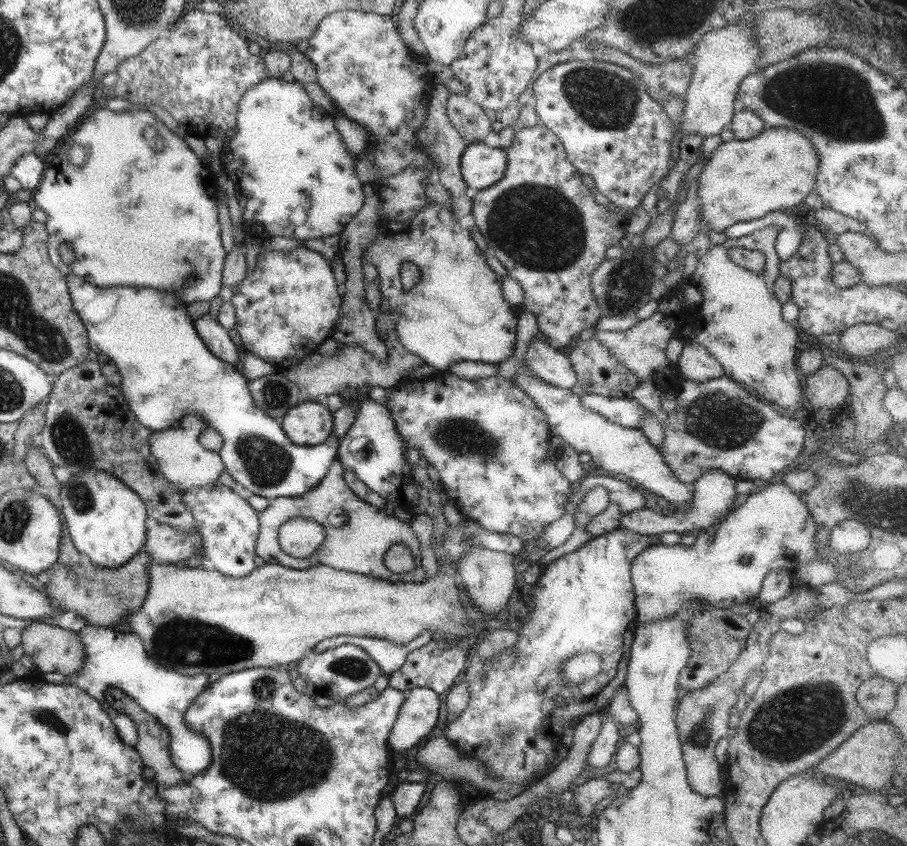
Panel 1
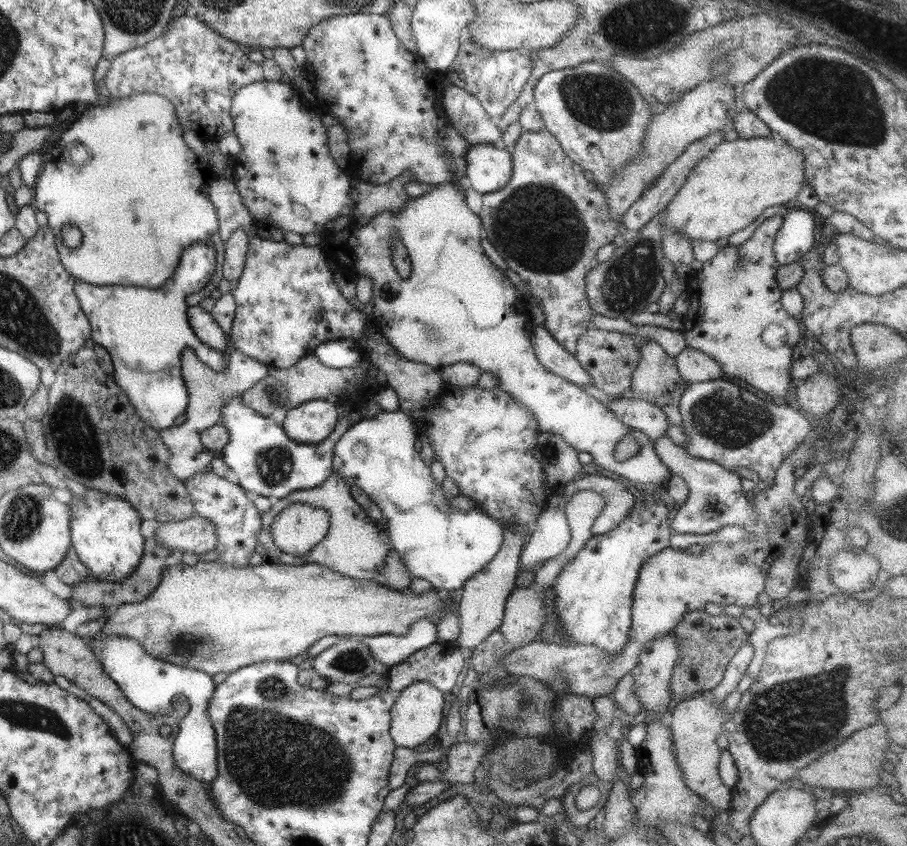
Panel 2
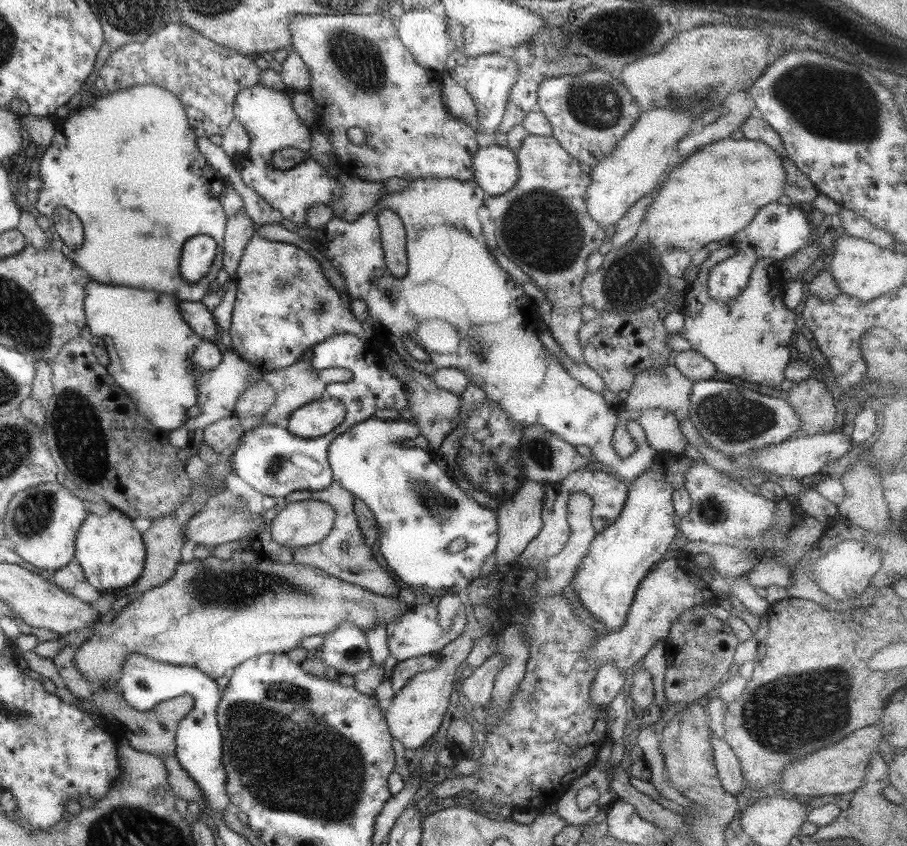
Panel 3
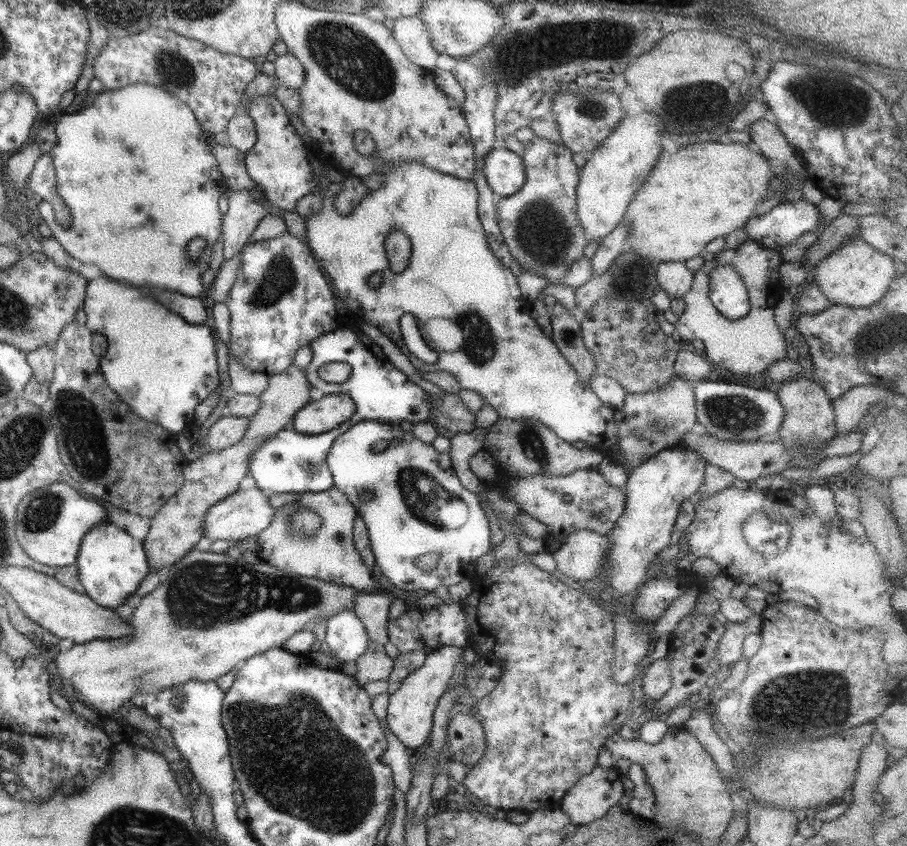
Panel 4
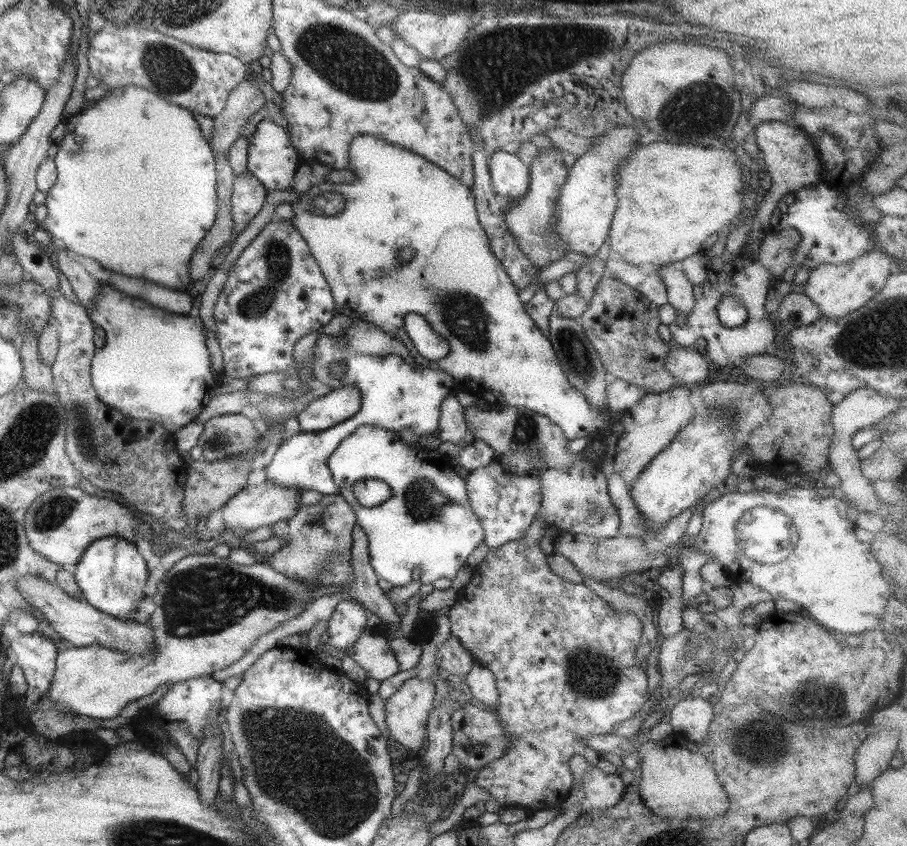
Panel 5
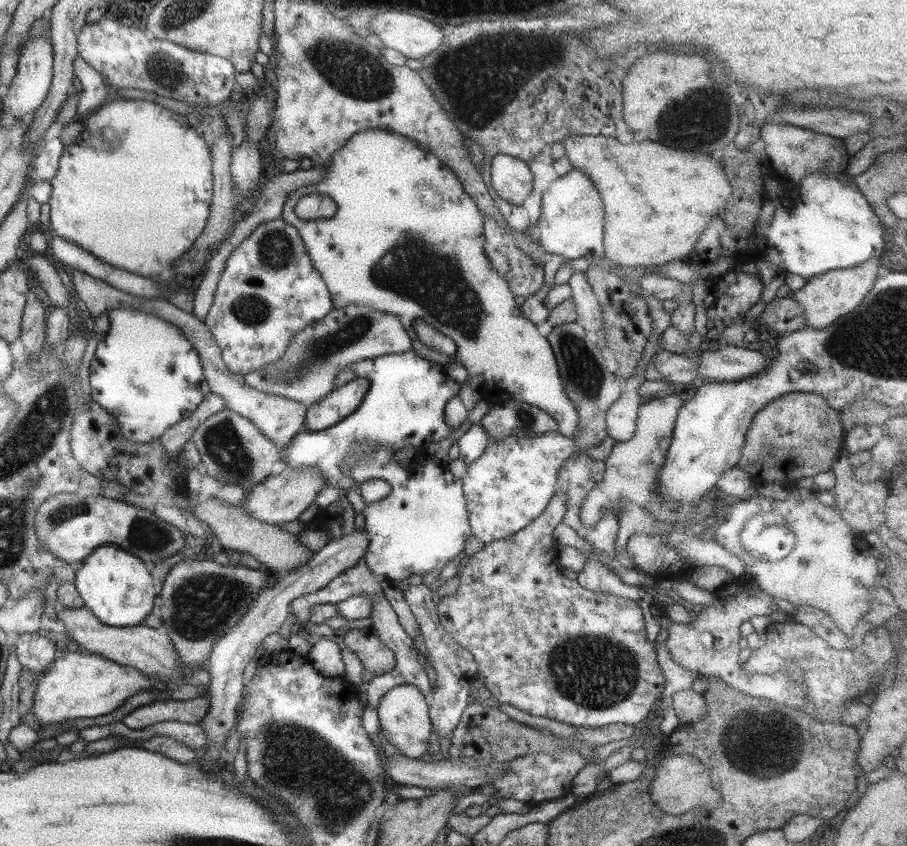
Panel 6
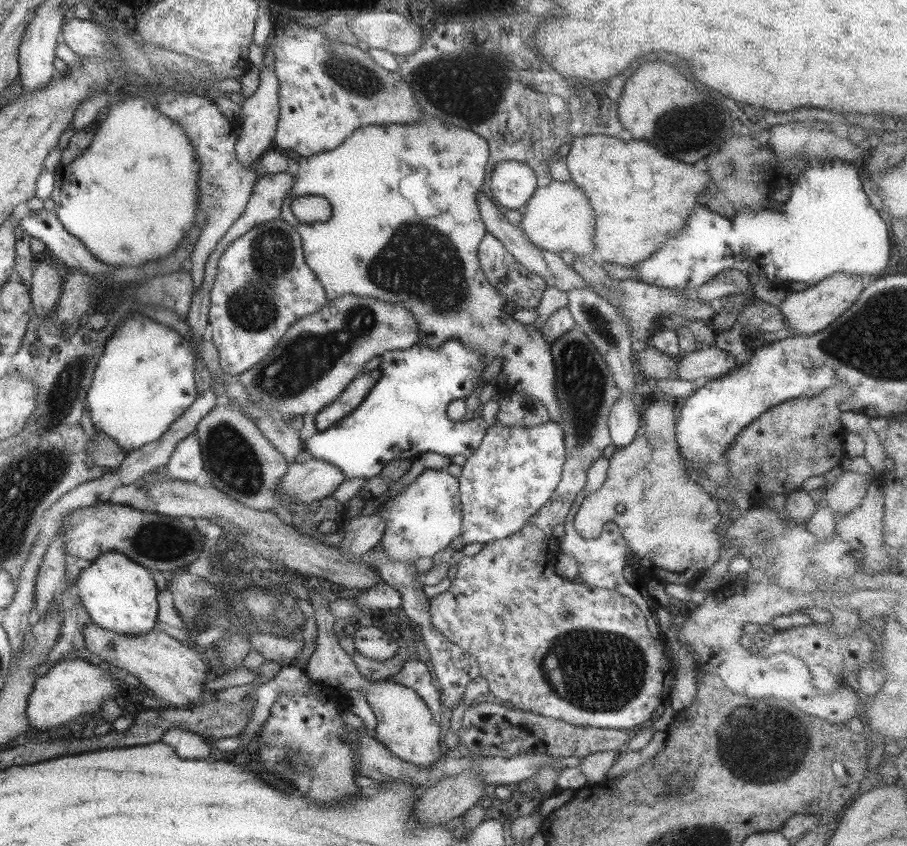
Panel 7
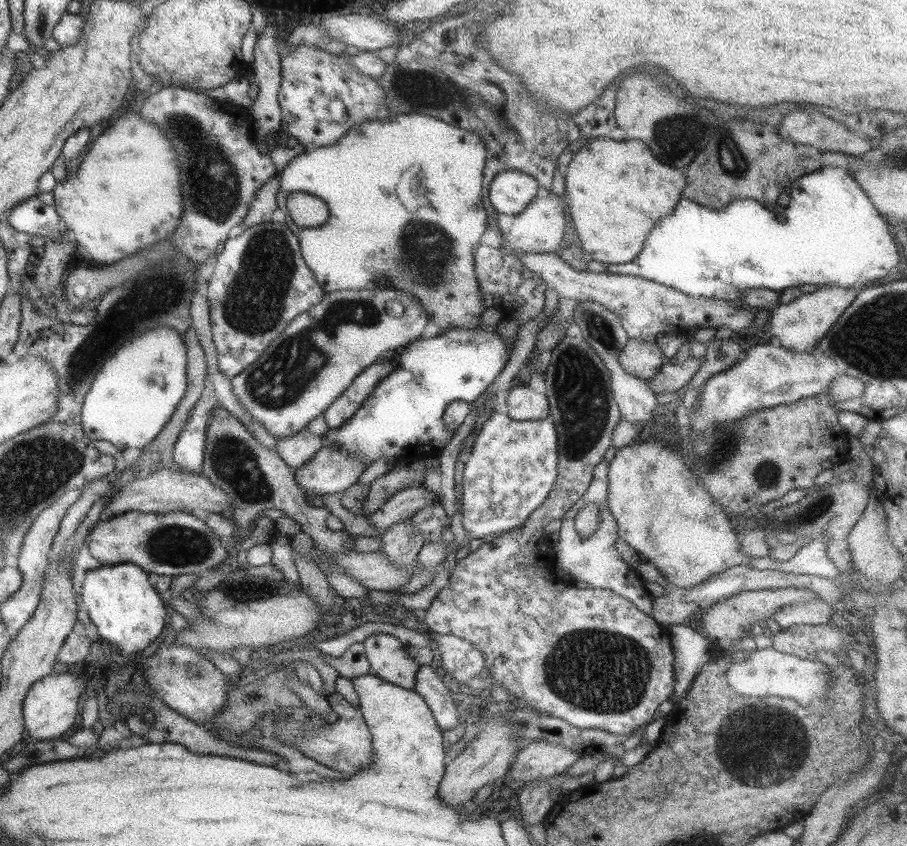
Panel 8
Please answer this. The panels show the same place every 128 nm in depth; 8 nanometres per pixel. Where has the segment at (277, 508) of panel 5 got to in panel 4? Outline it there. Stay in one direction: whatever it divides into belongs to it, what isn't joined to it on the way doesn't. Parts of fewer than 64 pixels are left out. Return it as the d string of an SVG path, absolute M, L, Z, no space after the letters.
M258 488L248 491L237 491L235 494L224 498L214 504L204 517L204 537L212 540L242 541L252 536L258 537L272 522L273 509L269 504L269 493Z

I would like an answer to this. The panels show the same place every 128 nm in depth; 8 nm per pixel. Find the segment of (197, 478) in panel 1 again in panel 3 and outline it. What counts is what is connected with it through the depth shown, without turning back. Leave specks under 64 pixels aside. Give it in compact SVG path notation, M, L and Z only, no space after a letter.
M224 350L222 362L213 370L202 373L197 380L198 390L196 406L200 409L200 414L187 419L185 424L175 430L169 431L168 438L170 444L177 450L177 456L182 464L188 463L190 457L200 454L200 446L204 443L203 430L218 422L221 418L234 416L237 398L242 396L251 385L250 376L259 372L253 364L246 362L237 352Z

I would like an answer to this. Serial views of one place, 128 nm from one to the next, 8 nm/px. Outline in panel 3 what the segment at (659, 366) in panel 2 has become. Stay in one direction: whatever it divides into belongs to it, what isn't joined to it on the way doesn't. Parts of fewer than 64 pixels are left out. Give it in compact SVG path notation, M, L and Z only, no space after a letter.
M672 360L660 368L639 372L634 379L632 388L627 392L627 396L622 403L623 408L618 412L619 422L613 432L613 449L615 453L618 454L620 458L626 459L638 450L637 442L630 436L629 431L625 427L625 422L635 420L642 409L662 409L674 414L678 420L682 418L688 419L689 394L692 392L692 385L693 381L688 380L688 378L676 368Z

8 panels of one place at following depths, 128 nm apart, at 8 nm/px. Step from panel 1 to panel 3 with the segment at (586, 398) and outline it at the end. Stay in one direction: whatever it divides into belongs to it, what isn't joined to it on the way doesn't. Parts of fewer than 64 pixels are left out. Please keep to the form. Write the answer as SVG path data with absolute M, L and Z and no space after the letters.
M642 409L635 421L644 429L648 444L657 452L684 454L687 439L680 431L679 420L662 409Z

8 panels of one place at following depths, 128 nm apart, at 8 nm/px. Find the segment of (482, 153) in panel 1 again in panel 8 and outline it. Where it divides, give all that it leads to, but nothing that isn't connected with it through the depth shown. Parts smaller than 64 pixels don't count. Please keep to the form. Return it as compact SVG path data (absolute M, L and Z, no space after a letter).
M524 171L499 172L491 182L489 199L499 214L520 214L534 200L539 182Z

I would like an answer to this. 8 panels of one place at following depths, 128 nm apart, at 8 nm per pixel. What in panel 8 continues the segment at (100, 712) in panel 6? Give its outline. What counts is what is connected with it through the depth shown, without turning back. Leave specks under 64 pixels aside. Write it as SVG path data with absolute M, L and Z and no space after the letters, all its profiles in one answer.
M70 671L50 673L47 677L35 682L31 692L24 702L23 714L25 718L26 740L43 741L56 739L62 735L76 720L76 710L86 692L88 678L84 674L73 674Z

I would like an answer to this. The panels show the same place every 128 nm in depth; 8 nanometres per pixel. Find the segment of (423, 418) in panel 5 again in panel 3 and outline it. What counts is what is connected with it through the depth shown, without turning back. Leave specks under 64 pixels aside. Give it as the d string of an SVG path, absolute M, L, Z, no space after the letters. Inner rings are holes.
M337 334L320 342L312 348L311 365L316 370L328 368L344 368L353 374L353 379L346 383L334 383L326 387L325 394L329 398L339 400L345 406L344 422L341 422L332 432L318 438L300 438L288 429L270 424L266 419L244 419L244 432L236 445L231 449L232 470L244 482L247 482L259 496L269 496L276 500L285 498L288 494L302 491L320 491L328 489L333 484L333 473L328 462L327 448L332 441L344 434L351 426L374 418L374 413L380 408L409 409L403 384L384 368L382 356L373 348L373 343L362 340L353 334ZM296 456L310 456L319 464L318 476L302 474L308 468L300 468L294 464Z

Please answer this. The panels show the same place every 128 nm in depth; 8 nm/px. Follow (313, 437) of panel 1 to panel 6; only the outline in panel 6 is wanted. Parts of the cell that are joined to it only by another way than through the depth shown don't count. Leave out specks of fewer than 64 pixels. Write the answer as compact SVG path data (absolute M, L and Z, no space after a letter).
M355 378L345 385L334 388L317 403L310 405L305 414L308 431L326 430L352 414L369 391L369 380Z

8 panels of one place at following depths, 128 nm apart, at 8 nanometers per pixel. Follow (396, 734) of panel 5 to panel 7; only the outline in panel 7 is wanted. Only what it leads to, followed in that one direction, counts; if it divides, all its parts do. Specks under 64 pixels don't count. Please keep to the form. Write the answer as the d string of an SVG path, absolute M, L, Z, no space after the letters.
M305 582L305 584L309 588L308 600L311 601L317 625L317 645L307 660L307 668L304 670L307 677L324 683L326 686L335 685L344 692L352 689L361 690L366 695L373 714L378 719L378 724L374 728L378 743L398 758L421 766L423 769L429 769L438 764L438 761L443 758L445 748L439 742L438 719L432 714L424 699L407 686L390 680L372 681L360 675L351 656L341 647L339 638L336 637L332 628L336 618L330 612L330 602L318 593L315 582Z

